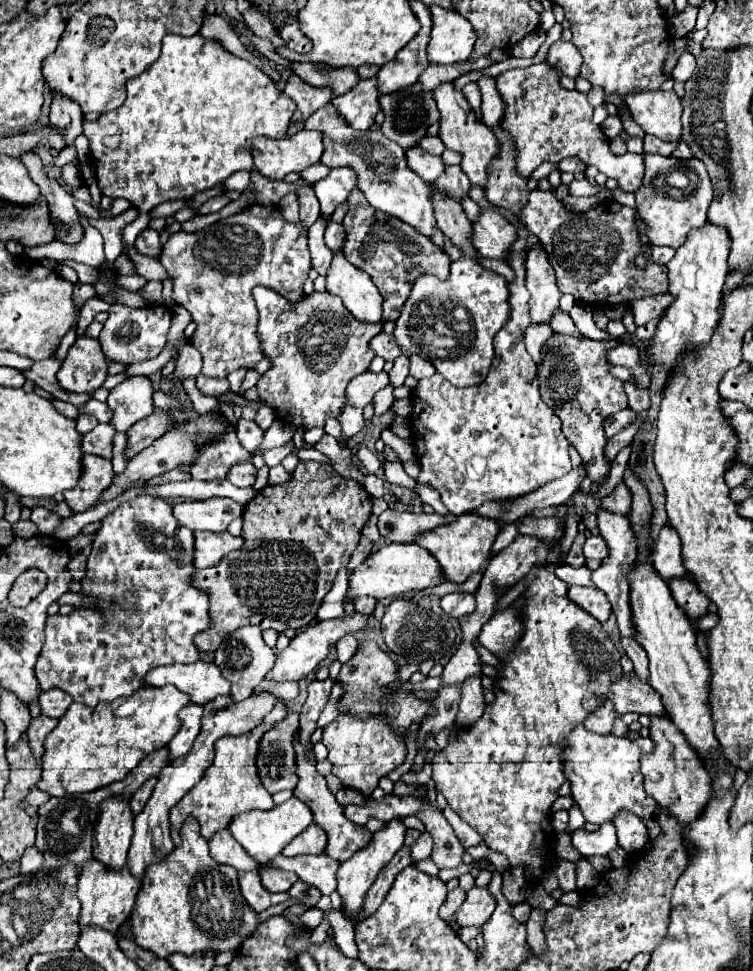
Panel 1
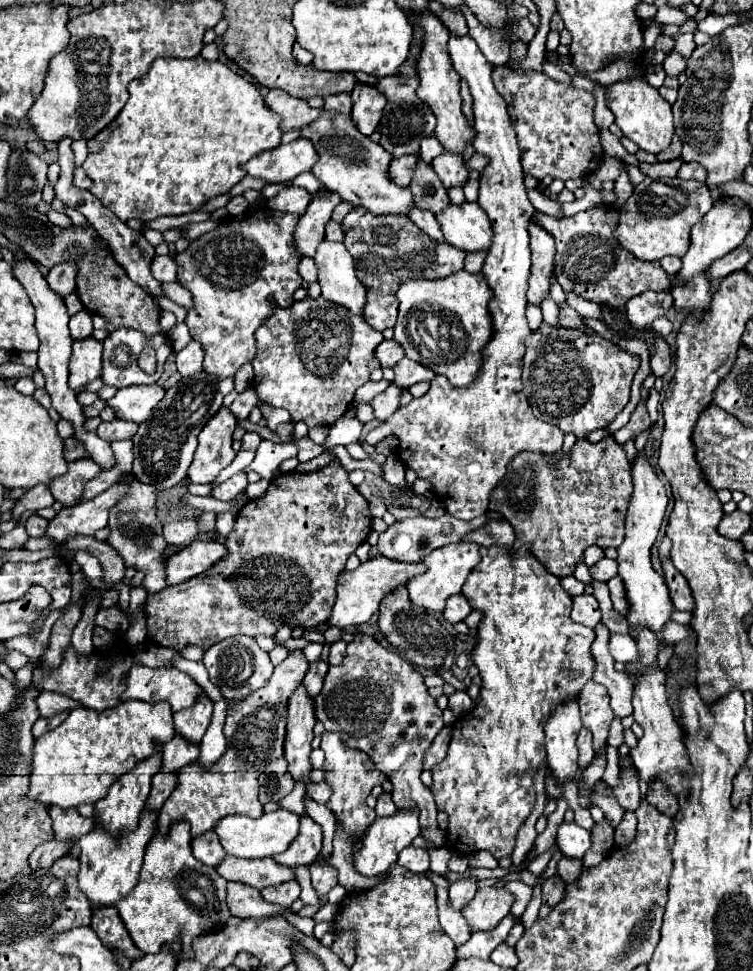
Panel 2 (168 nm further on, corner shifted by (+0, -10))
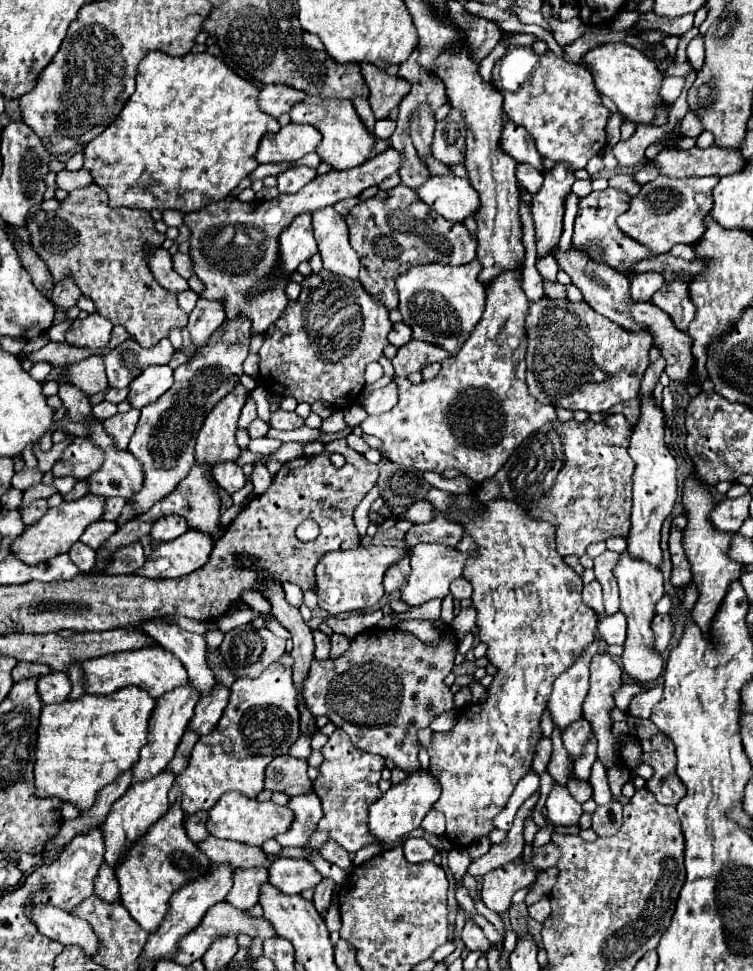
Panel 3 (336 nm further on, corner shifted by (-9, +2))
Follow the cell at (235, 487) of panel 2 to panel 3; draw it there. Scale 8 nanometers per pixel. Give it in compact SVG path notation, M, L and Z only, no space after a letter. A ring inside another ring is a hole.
M218 463L216 469L212 469L212 477L230 495L246 485L246 475L236 463Z

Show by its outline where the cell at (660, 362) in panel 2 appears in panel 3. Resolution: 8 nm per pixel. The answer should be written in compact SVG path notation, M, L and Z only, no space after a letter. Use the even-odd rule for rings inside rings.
M554 249L552 253L556 259L558 259L558 265L560 269L564 269L572 283L582 291L586 303L598 311L600 315L608 317L610 321L614 321L616 325L628 329L628 331L648 331L654 339L654 345L660 349L662 357L666 359L666 373L670 379L674 381L682 381L682 383L688 383L690 379L690 373L692 373L692 365L694 365L694 359L692 359L692 339L680 331L674 321L670 319L668 313L664 313L660 307L656 307L654 303L638 303L630 297L630 279L620 271L614 271L602 263L596 263L592 261L586 253L582 251L576 251L576 249L568 249L566 253L560 253L558 249Z

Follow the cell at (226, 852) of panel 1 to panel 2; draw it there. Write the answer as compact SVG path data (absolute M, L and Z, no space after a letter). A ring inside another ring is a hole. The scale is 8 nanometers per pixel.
M205 831L199 837L193 837L191 841L191 849L195 859L199 859L201 863L215 867L215 863L219 863L219 859L223 859L225 851L219 845L219 839L215 837L215 831Z

